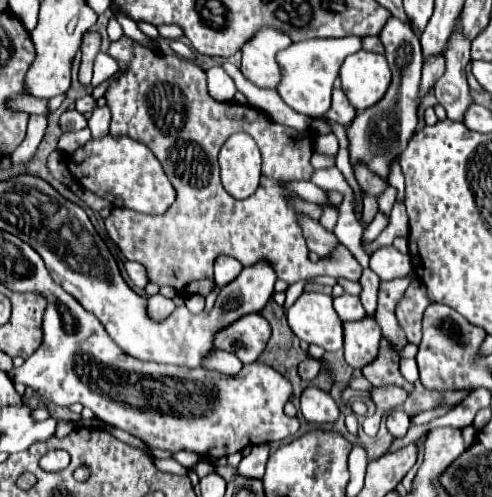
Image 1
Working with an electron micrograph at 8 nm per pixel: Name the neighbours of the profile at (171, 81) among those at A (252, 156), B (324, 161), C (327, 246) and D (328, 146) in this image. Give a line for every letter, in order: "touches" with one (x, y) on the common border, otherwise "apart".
A: touches (260, 171)
B: touches (310, 161)
C: touches (300, 226)
D: touches (313, 144)

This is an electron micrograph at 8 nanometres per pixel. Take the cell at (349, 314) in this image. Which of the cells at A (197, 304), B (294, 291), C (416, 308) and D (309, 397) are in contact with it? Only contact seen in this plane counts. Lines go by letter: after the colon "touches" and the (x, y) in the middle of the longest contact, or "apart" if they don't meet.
A: apart
B: apart
C: apart
D: apart

